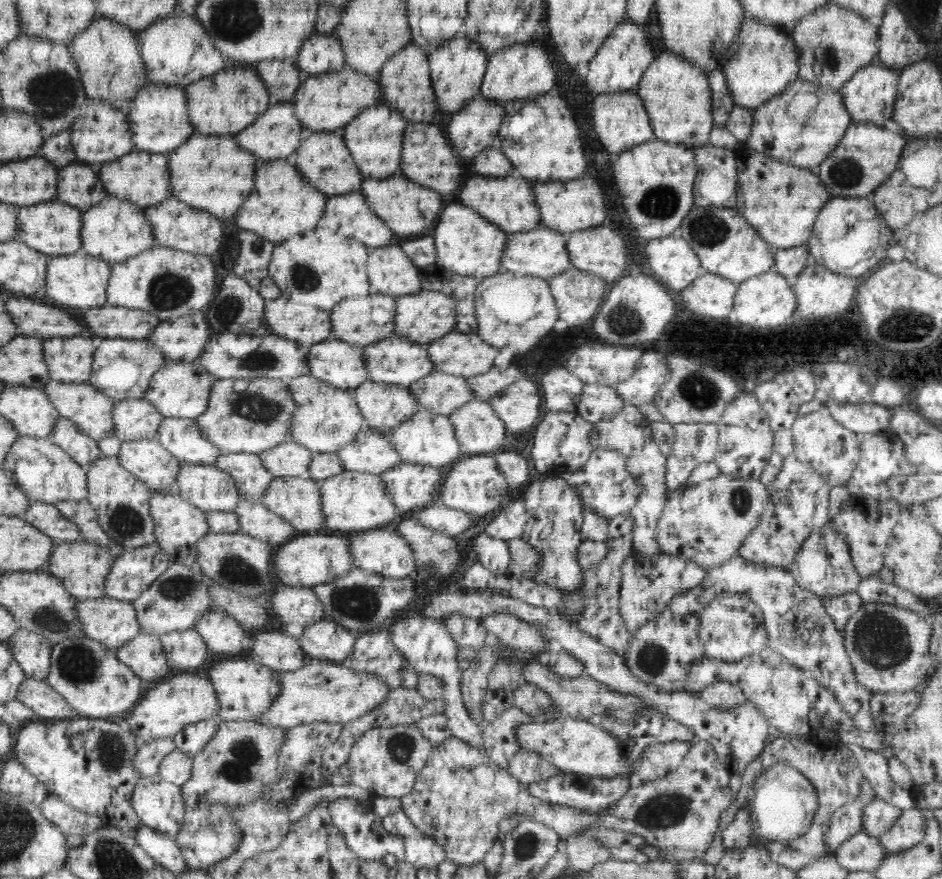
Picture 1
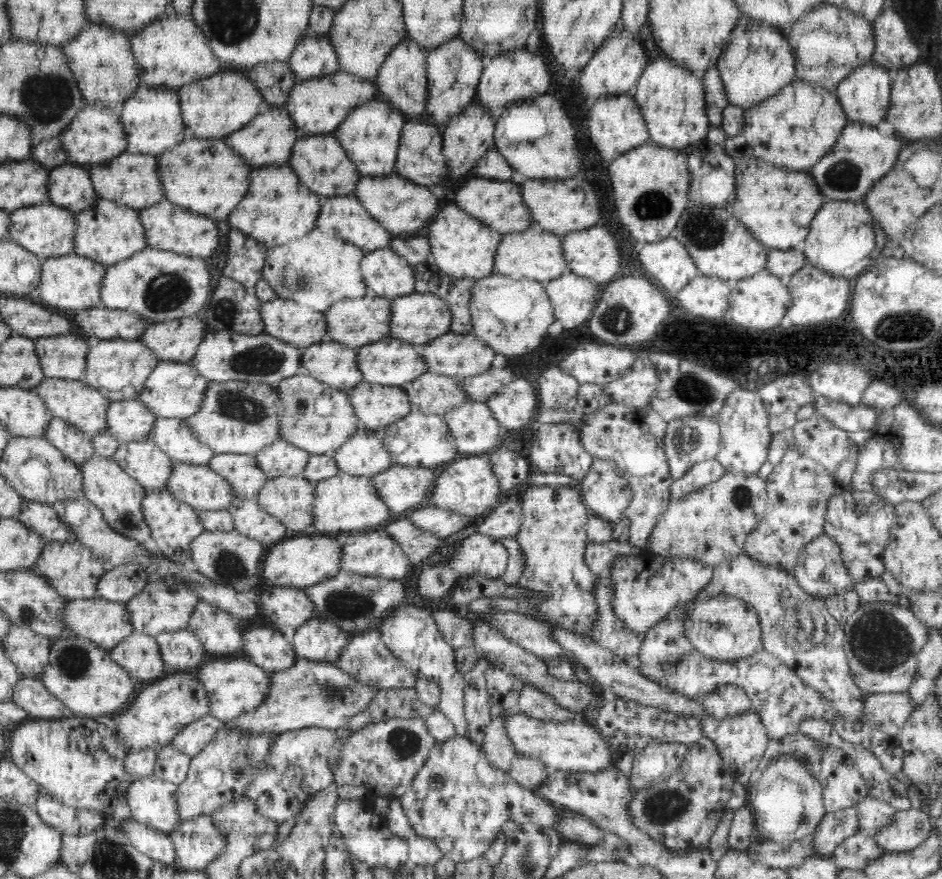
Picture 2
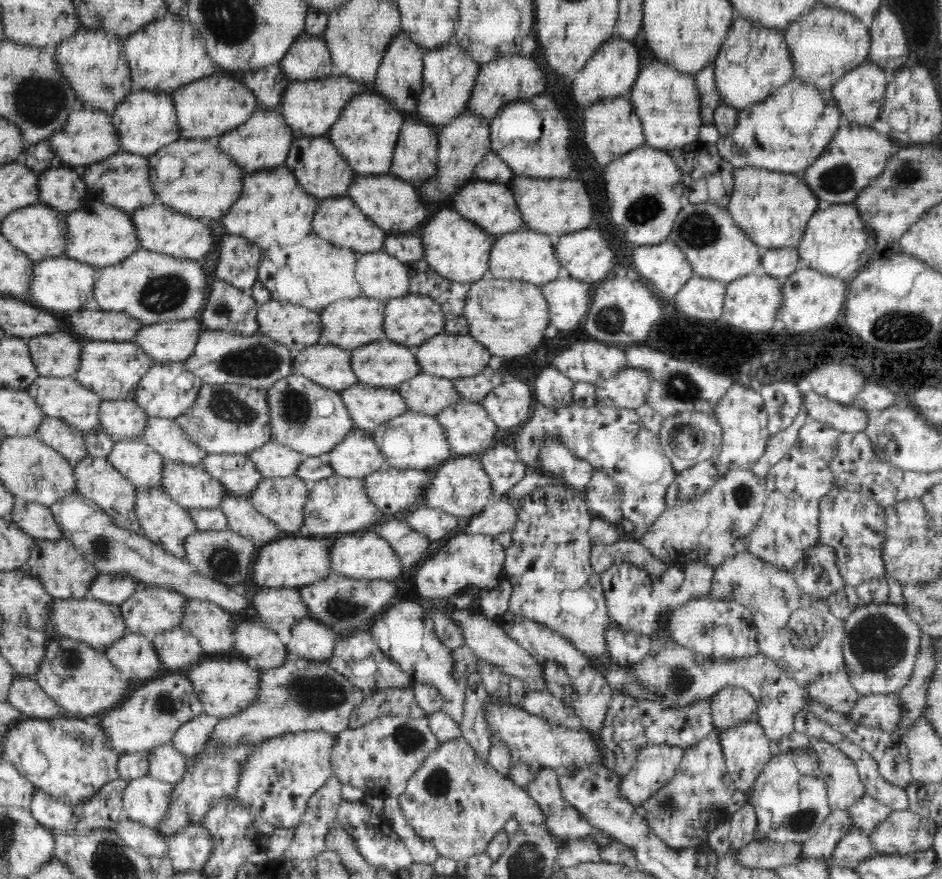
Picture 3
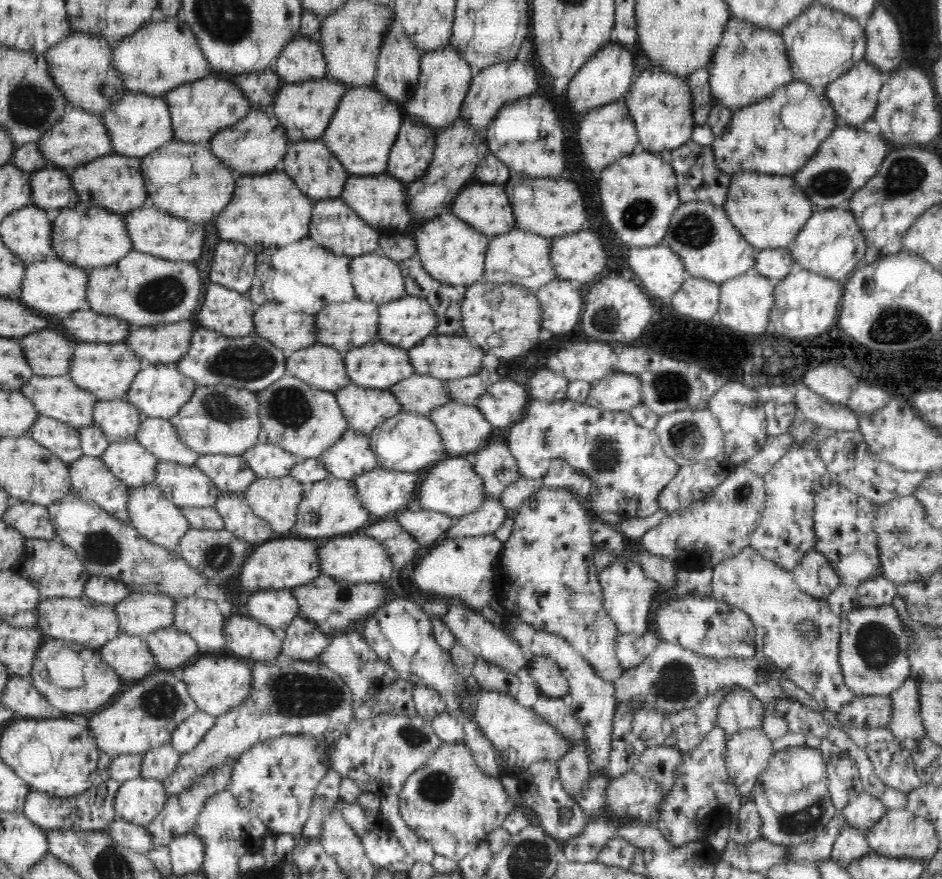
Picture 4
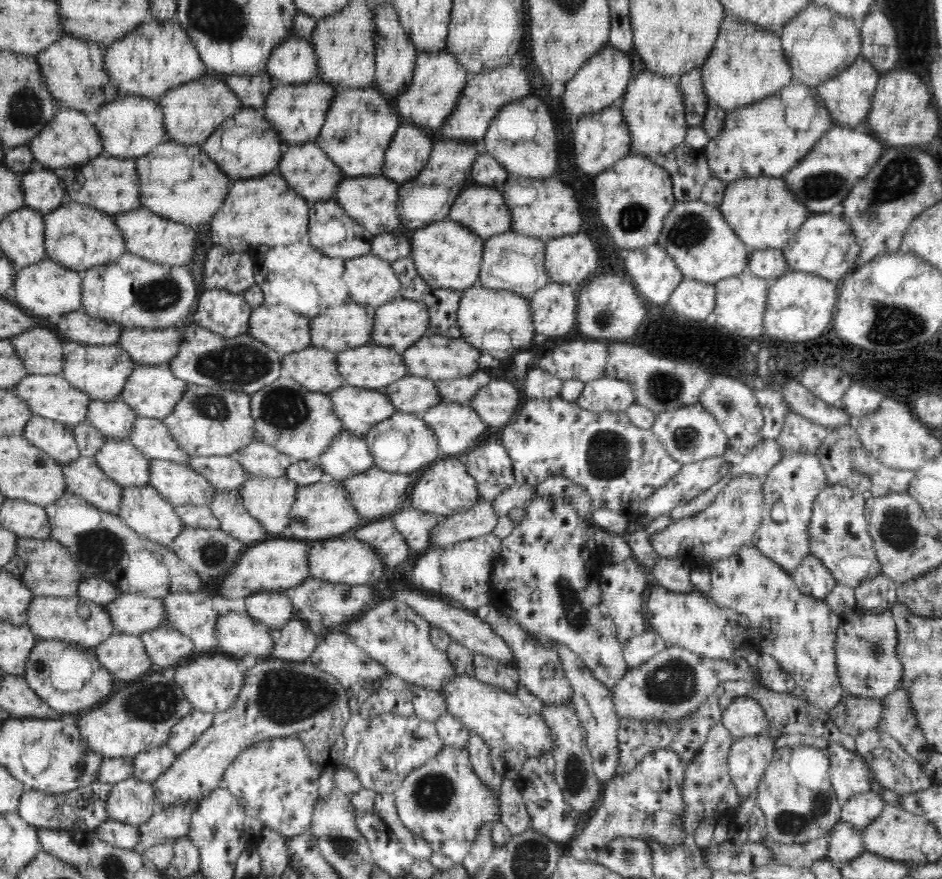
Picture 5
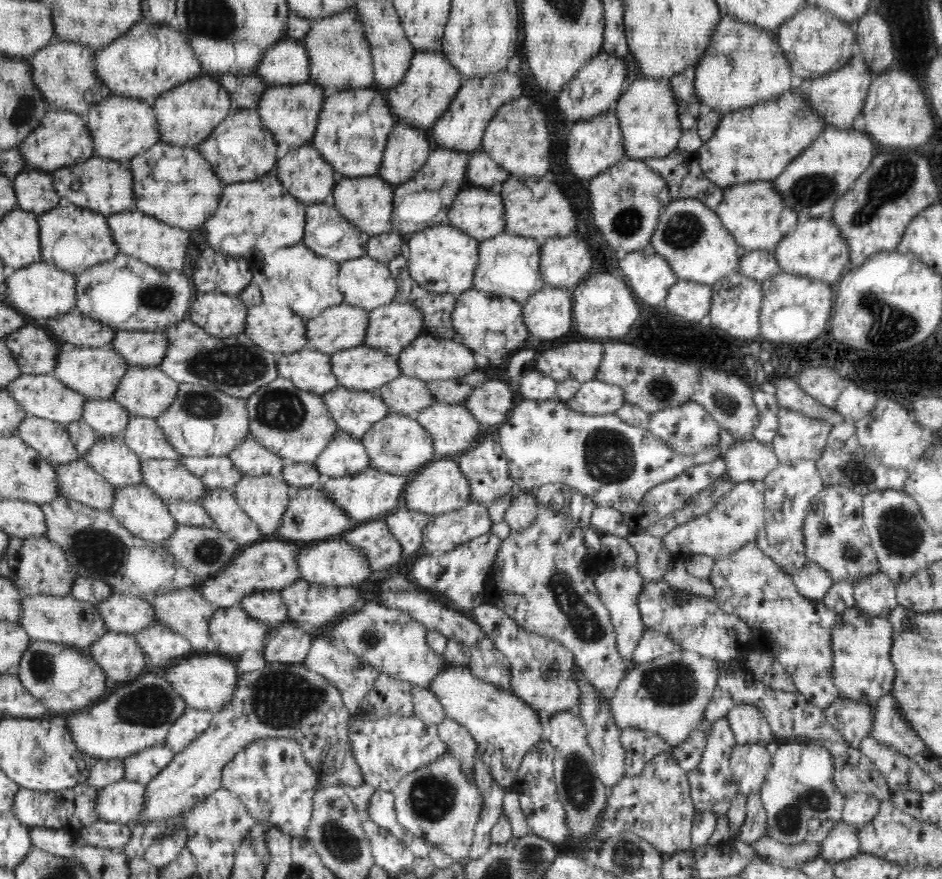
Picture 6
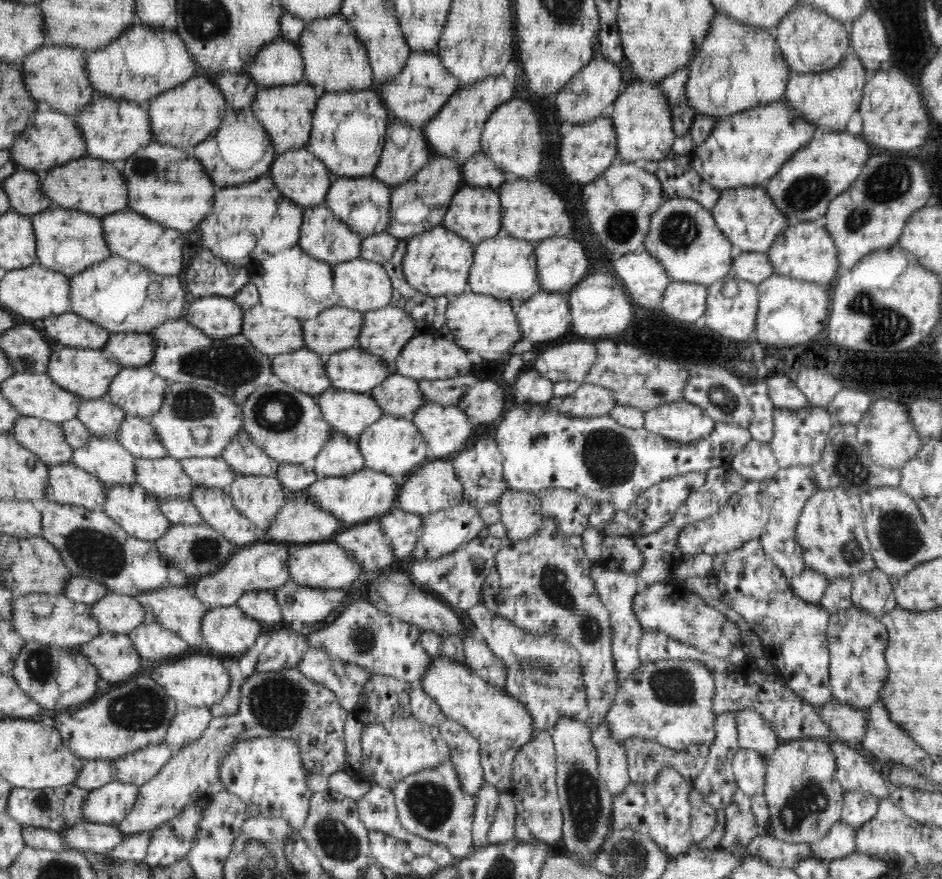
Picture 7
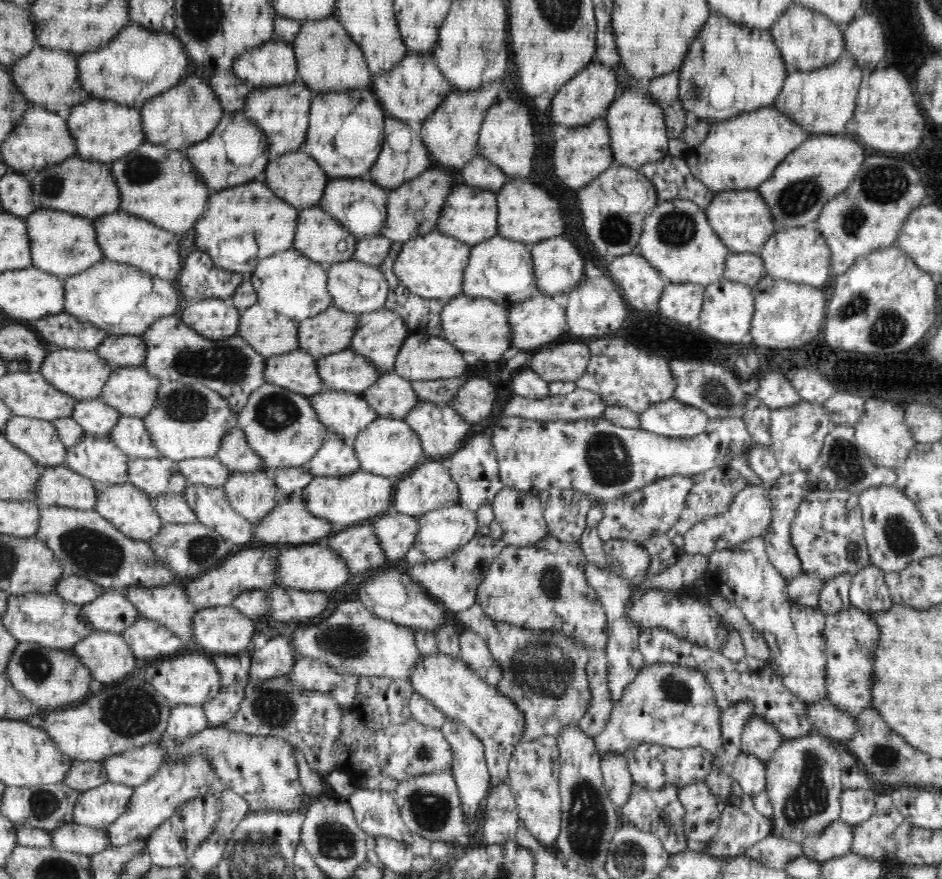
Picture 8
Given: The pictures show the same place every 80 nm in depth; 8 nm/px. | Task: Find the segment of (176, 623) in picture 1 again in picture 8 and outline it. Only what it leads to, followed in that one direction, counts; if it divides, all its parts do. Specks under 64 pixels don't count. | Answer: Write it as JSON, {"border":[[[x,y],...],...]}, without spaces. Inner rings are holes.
{"border":[[[106,590],[99,598],[82,605],[82,616],[96,631],[122,633],[136,622],[138,609],[118,591]]]}

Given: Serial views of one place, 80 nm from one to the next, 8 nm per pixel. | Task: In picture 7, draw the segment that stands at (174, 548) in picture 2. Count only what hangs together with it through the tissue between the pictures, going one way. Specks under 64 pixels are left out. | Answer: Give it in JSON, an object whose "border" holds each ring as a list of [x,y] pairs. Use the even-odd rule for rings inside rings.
{"border":[[[138,483],[122,484],[107,488],[106,502],[101,510],[132,537],[140,541],[156,542],[164,537],[172,526],[158,504],[159,498],[144,490]]]}

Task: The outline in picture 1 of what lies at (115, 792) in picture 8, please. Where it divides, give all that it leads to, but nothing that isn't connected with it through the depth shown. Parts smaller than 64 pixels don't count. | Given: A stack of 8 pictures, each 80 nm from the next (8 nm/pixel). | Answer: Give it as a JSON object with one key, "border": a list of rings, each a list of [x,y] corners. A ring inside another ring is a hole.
{"border":[[[159,774],[142,776],[134,786],[132,804],[142,825],[176,840],[187,812],[181,787],[166,782]]]}

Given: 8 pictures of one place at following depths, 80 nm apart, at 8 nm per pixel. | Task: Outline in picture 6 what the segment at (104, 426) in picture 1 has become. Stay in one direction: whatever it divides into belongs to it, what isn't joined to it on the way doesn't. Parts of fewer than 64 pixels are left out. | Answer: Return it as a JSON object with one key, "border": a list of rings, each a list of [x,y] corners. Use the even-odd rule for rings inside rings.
{"border":[[[21,374],[10,381],[5,388],[26,414],[45,418],[55,423],[63,423],[65,426],[82,419],[85,396],[64,385],[53,374]]]}

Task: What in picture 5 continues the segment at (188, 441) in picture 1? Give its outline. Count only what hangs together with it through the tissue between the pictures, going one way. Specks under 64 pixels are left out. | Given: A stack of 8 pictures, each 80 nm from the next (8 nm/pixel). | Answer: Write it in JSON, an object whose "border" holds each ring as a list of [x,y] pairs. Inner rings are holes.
{"border":[[[137,417],[128,439],[136,449],[150,459],[186,464],[192,457],[178,446],[168,427],[160,419]]]}

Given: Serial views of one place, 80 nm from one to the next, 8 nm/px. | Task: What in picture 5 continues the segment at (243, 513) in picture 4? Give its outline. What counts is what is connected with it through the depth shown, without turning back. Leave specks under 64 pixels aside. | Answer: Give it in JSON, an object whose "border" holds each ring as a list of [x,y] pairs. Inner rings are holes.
{"border":[[[237,489],[229,492],[216,490],[209,507],[219,520],[221,530],[239,542],[252,546],[266,540],[267,531],[248,513]]]}

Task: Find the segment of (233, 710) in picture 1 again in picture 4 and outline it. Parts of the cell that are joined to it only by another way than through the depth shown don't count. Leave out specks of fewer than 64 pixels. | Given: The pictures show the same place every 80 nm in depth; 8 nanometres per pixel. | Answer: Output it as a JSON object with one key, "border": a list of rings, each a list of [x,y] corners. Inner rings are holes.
{"border":[[[201,658],[192,666],[188,665],[177,672],[196,702],[198,710],[222,715],[240,706],[250,694],[252,686],[252,668],[236,658]]]}

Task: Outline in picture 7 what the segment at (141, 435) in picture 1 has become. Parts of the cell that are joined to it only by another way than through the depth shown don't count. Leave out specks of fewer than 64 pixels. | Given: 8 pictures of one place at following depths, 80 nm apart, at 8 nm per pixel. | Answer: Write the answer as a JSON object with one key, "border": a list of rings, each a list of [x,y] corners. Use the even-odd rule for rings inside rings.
{"border":[[[106,397],[81,400],[78,406],[78,420],[84,423],[92,436],[114,437],[126,417],[125,412]]]}

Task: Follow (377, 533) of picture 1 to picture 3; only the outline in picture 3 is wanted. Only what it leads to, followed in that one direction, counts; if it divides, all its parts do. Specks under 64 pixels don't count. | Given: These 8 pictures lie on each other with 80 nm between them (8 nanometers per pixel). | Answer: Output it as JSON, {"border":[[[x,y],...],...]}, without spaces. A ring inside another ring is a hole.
{"border":[[[356,532],[354,536],[352,534],[350,536],[336,536],[331,541],[331,572],[360,582],[392,581],[402,574],[401,557],[387,540],[384,540],[376,532]]]}

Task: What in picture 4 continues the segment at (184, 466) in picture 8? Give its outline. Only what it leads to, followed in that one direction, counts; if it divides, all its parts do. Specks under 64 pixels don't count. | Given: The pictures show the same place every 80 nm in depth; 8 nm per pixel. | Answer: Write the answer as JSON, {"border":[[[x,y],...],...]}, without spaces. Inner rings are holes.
{"border":[[[200,455],[195,464],[220,491],[243,494],[257,479],[242,455]]]}

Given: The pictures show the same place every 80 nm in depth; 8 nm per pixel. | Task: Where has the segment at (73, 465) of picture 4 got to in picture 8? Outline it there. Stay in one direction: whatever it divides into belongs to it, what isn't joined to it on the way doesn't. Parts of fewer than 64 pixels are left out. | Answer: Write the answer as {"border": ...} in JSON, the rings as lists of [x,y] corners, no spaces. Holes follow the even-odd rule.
{"border":[[[65,465],[55,467],[44,467],[40,469],[41,474],[34,490],[34,502],[47,506],[62,506],[71,509],[92,510],[98,502],[96,494],[99,490],[90,478],[74,472]]]}

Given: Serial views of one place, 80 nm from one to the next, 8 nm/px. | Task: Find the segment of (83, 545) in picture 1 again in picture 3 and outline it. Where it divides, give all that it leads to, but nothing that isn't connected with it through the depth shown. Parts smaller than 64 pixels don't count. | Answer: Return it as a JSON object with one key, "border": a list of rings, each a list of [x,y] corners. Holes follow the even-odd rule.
{"border":[[[64,538],[54,541],[35,539],[29,562],[21,569],[34,576],[50,596],[56,599],[82,600],[90,596],[89,591],[99,575],[96,566],[86,561],[85,555]]]}

